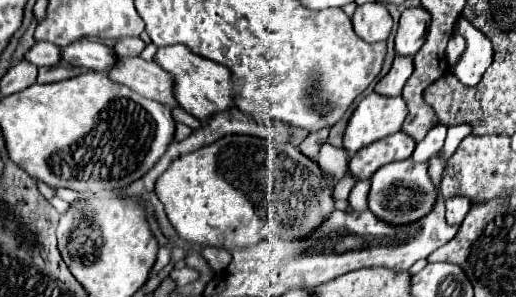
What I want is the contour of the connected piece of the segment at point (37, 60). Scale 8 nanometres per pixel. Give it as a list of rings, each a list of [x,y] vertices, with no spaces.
[[[39,41],[35,43],[27,55],[25,55],[27,61],[31,61],[33,65],[37,67],[53,67],[61,61],[61,47],[55,45],[55,43],[47,43],[47,41]]]

